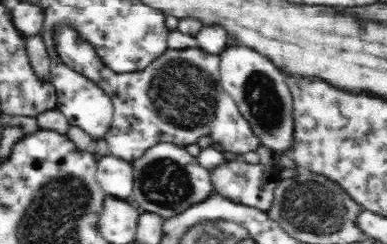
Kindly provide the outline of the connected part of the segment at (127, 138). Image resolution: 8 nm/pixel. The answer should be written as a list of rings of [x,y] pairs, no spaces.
[[[65,23],[56,26],[54,41],[59,57],[68,67],[78,74],[87,77],[101,87],[114,104],[113,120],[109,130],[105,133],[104,140],[107,142],[111,154],[117,158],[133,161],[141,158],[145,151],[159,142],[169,142],[184,148],[189,144],[195,144],[202,136],[209,136],[213,142],[222,146],[223,151],[235,153],[241,158],[246,152],[256,152],[260,147],[260,139],[253,133],[249,121],[239,112],[237,103],[231,98],[220,83],[219,62],[220,56],[209,54],[207,51],[197,48],[183,50],[167,49],[162,56],[142,71],[116,74],[95,53],[95,47],[81,39],[79,33]]]

